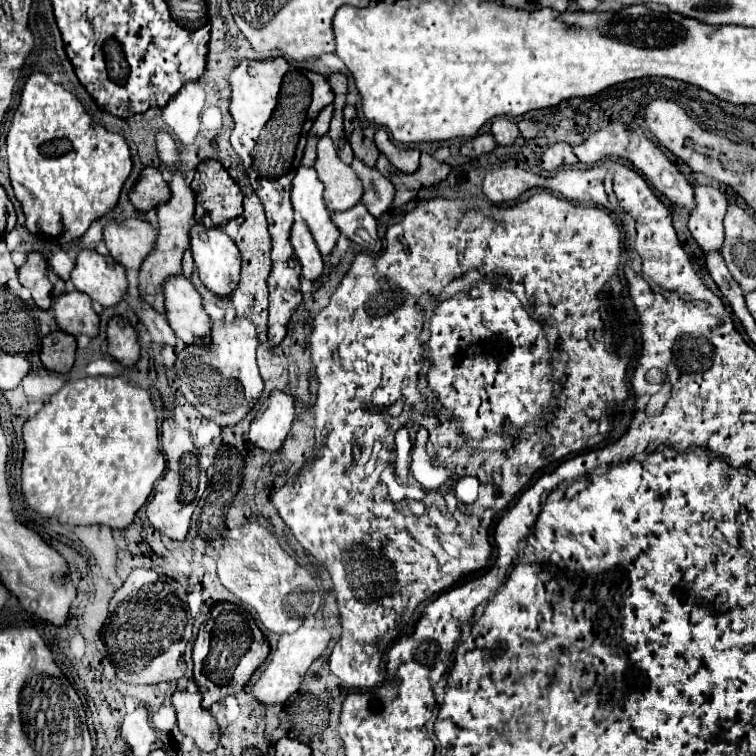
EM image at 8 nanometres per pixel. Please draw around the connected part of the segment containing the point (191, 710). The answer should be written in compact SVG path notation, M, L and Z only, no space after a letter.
M176 691L172 695L172 705L178 713L178 727L184 735L192 737L202 751L214 751L218 745L218 723L208 709L200 705L200 693Z

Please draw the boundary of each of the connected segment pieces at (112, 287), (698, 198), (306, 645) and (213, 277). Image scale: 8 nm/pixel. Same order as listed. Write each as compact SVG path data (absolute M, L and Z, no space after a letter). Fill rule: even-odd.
M88 249L78 253L70 281L78 291L104 307L116 305L128 289L124 267L112 257L102 257Z
M694 185L694 209L690 211L688 229L696 243L706 251L718 251L724 241L724 211L726 211L726 195L708 185Z
M300 627L298 631L294 631L290 635L282 635L276 651L272 655L270 665L264 669L264 673L252 687L254 697L266 705L284 703L292 693L298 691L308 667L322 655L322 651L328 647L328 643L330 643L330 629L324 629L324 627Z
M222 227L206 229L204 243L192 243L200 281L216 295L230 295L240 279L240 253Z

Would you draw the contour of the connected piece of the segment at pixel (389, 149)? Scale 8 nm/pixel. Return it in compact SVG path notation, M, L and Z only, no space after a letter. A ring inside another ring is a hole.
M376 129L374 143L390 159L390 163L396 169L400 169L402 173L414 173L418 169L418 161L420 161L420 151L418 149L398 149L390 141L390 137L386 135L384 129Z

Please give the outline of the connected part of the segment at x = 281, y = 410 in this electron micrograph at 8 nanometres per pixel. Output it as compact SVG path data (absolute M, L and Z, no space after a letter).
M274 389L250 425L250 441L266 451L278 451L294 419L294 397Z

